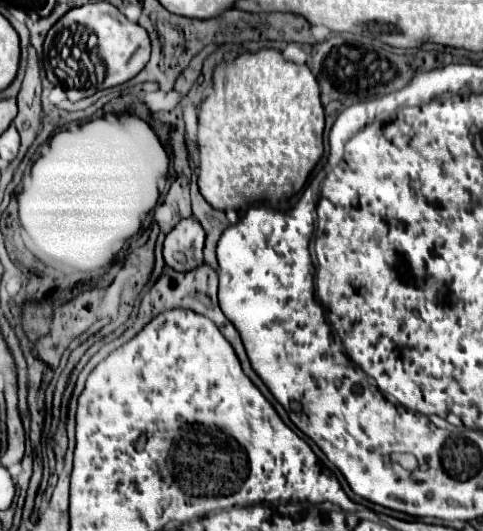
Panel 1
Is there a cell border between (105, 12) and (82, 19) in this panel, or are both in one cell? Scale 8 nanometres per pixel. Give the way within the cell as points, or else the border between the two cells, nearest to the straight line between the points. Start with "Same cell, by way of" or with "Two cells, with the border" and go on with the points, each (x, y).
Same cell, by way of (95, 15)

